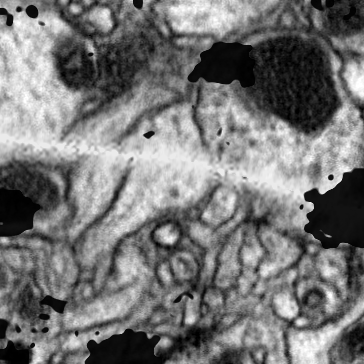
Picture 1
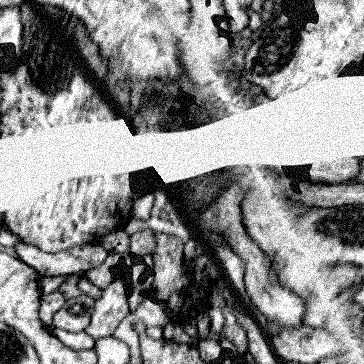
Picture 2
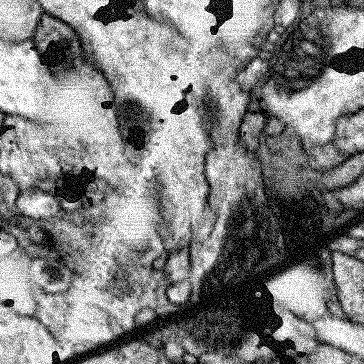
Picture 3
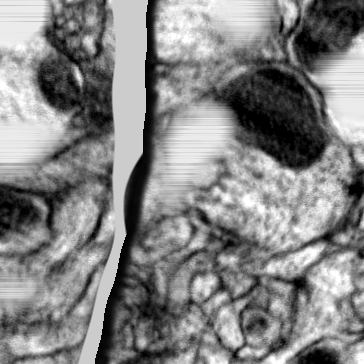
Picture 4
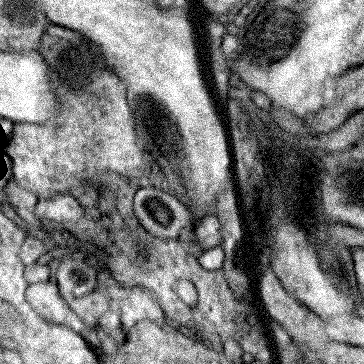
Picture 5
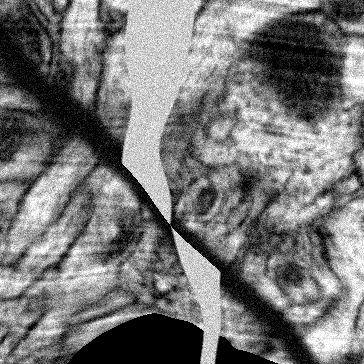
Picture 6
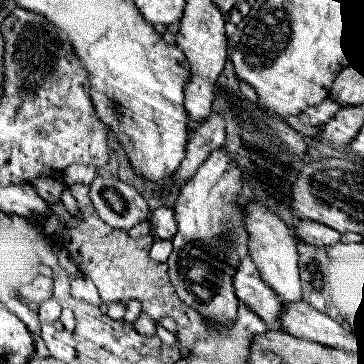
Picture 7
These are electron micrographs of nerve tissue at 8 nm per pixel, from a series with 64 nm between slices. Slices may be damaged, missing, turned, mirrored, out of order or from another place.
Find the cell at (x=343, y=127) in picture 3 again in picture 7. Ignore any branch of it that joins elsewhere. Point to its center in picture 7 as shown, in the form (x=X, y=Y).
(x=353, y=86)

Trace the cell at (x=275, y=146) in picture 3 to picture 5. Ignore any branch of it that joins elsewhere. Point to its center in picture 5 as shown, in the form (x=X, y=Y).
(x=294, y=124)

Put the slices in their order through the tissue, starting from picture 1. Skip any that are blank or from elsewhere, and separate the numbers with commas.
1, 4, 2, 6, 7, 5, 3

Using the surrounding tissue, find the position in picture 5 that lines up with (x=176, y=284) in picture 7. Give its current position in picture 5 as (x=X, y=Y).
(x=234, y=289)

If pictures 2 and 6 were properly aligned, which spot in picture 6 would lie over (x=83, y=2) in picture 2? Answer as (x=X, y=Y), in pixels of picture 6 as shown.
(x=248, y=15)

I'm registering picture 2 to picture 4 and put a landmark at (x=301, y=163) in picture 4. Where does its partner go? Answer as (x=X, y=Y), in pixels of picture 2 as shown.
(x=49, y=87)

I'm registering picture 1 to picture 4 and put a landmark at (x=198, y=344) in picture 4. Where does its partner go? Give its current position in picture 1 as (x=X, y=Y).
(x=248, y=316)

